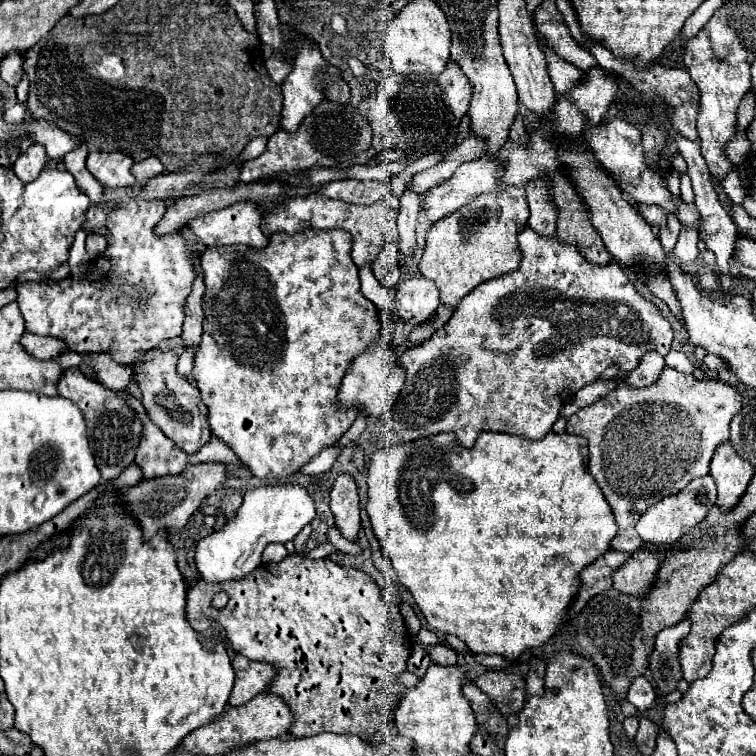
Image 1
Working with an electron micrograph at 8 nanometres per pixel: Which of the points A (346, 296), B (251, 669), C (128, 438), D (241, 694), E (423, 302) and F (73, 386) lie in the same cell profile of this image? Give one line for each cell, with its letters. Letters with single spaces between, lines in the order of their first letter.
A
B D
C F
E

